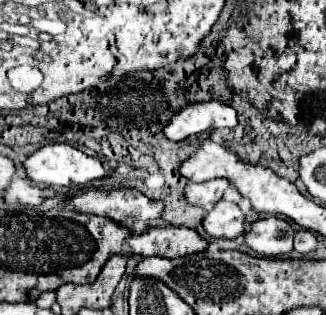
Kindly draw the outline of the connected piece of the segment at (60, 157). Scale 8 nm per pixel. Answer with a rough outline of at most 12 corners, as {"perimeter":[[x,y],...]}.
{"perimeter":[[67,143],[33,151],[33,183],[67,187],[107,175],[97,157]]}

